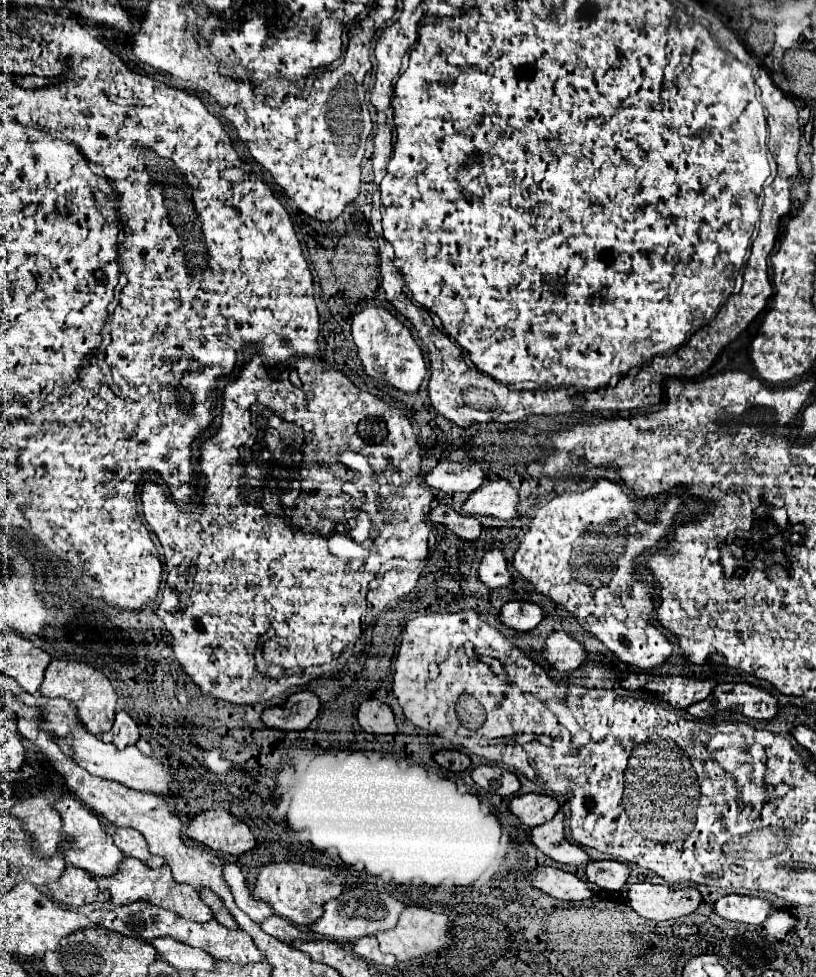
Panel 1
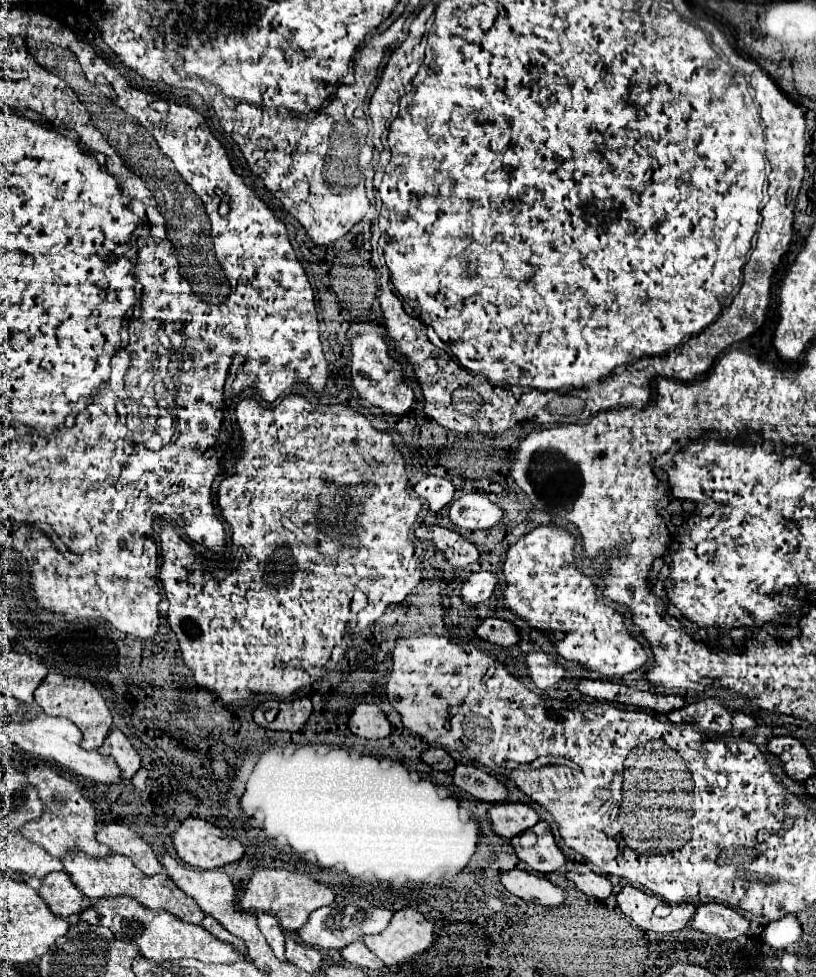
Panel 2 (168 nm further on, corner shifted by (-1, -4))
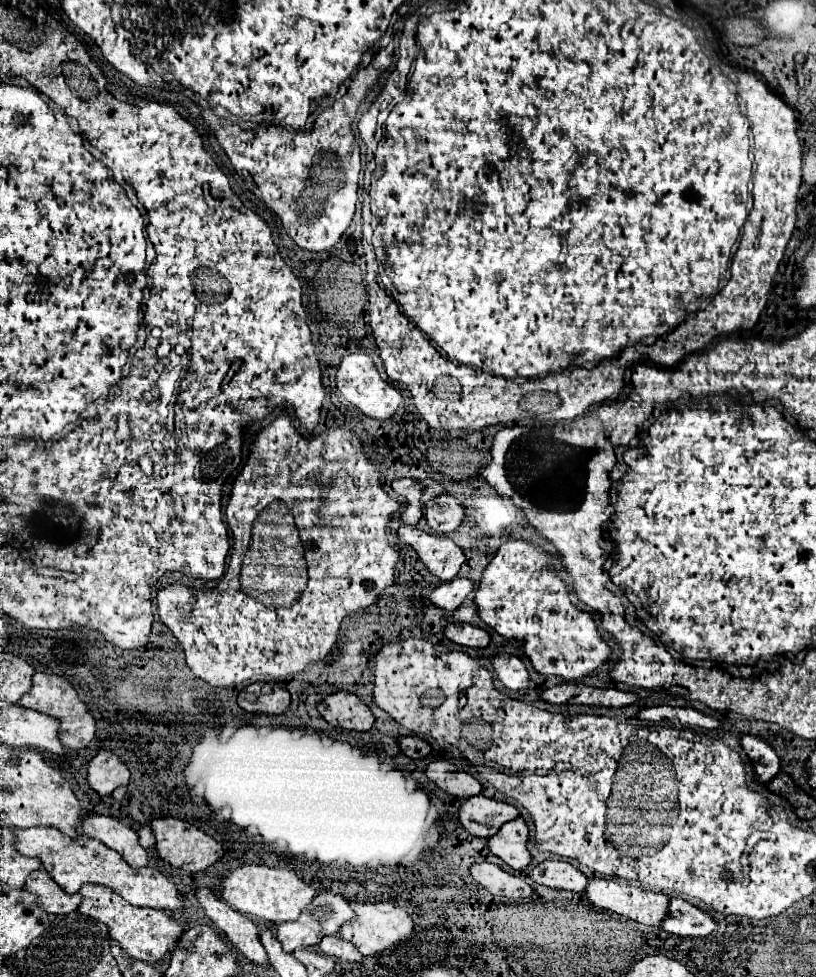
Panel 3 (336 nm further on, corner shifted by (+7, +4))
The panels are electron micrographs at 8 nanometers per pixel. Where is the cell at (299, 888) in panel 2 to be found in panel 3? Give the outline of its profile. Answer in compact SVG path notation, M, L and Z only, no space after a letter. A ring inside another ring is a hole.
M244 864L236 870L232 870L224 882L222 882L222 900L236 912L248 914L252 918L262 918L274 924L296 920L306 908L312 898L316 896L316 890L302 882L292 870L286 868L268 868L268 866L254 866Z

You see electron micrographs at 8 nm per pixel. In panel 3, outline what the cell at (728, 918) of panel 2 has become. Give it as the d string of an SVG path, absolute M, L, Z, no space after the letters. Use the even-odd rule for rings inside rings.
M670 898L668 914L662 920L660 928L674 934L674 936L700 936L700 938L704 938L710 932L714 932L718 926L712 920L712 916L708 916L700 908L688 904L682 898Z

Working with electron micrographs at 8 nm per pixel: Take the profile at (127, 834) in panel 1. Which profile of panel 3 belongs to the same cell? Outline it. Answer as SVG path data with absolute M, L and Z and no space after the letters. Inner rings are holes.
M86 816L82 820L82 832L116 850L132 868L142 868L148 864L148 854L138 844L138 834L132 828L120 824L116 818Z

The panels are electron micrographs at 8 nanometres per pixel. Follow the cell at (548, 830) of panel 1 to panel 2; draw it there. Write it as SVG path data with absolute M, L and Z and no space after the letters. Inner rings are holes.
M542 820L532 830L536 832L538 842L530 848L520 846L520 836L512 838L512 846L514 846L518 858L524 860L530 870L536 870L542 874L548 874L548 872L554 872L554 870L560 870L562 866L566 866L568 856L556 844L554 834L552 834L552 826Z

